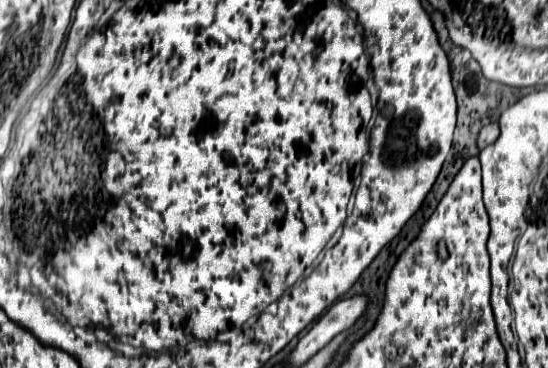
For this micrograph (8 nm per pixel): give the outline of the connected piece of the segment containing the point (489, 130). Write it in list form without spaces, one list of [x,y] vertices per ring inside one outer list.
[[[497,123],[485,125],[485,127],[479,131],[479,137],[477,137],[477,147],[479,147],[479,151],[485,149],[487,145],[491,145],[497,137],[499,137],[499,125],[497,125]]]

